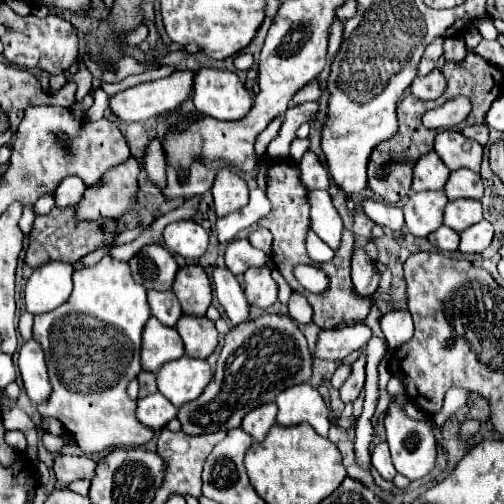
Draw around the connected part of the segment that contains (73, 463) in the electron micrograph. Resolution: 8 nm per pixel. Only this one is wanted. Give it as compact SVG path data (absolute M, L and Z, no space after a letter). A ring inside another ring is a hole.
M61 455L53 463L53 471L57 477L57 483L69 485L71 481L77 479L91 479L95 475L97 463L89 457L71 457L71 455Z

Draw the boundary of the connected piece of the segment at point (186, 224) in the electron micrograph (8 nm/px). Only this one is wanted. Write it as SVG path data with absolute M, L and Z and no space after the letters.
M175 221L163 231L165 247L185 259L199 259L207 251L209 235L195 221Z

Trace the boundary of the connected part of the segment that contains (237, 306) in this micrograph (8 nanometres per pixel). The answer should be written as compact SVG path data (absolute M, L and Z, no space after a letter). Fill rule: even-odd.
M217 267L213 271L213 283L215 283L215 295L221 303L221 307L225 309L229 321L235 325L241 325L245 321L251 321L249 317L249 301L239 285L239 281L235 279L235 275L229 269L221 269Z

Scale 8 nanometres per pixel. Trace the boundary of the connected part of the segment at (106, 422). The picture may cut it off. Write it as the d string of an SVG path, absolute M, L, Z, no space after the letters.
M105 255L99 263L85 267L73 273L73 293L67 303L57 307L51 313L35 315L33 339L43 347L45 361L53 385L53 393L47 403L39 405L39 413L43 417L55 417L63 423L63 427L73 435L75 443L85 453L99 453L107 447L129 447L129 445L145 445L153 439L155 431L137 421L135 409L137 401L129 399L127 383L137 377L141 371L139 365L139 347L141 333L151 317L147 305L147 293L141 285L137 285L131 277L129 265L125 261L117 261Z

